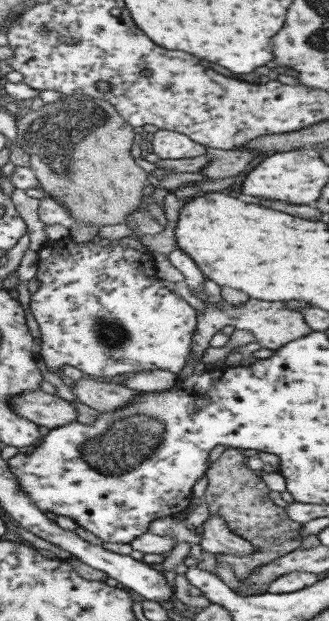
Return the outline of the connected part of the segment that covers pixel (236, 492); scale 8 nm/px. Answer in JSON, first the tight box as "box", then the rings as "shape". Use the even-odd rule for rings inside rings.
{"box":[205,447,301,580],"shape":[[[225,447],[223,454],[209,467],[206,478],[208,488],[205,498],[213,496],[215,510],[225,510],[225,523],[229,530],[247,540],[252,545],[252,552],[243,559],[228,558],[223,554],[216,556],[221,565],[231,566],[231,572],[237,580],[243,580],[249,576],[249,572],[255,567],[267,565],[269,562],[282,558],[285,554],[296,550],[301,545],[301,537],[297,535],[301,525],[289,520],[285,516],[283,508],[275,506],[269,500],[269,488],[245,466],[241,449]]]}

